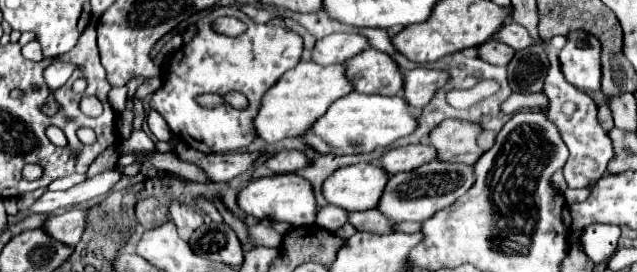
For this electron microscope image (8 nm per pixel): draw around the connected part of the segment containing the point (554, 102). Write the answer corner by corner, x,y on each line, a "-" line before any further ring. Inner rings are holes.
543,43
543,49
545,49
547,61
549,61
549,71
547,71
547,79
545,79
545,87
543,87
549,97
547,115
555,125
559,125
561,137
563,137
565,145
569,147
569,159
563,167
563,175
571,189
587,187
589,183
599,181
603,177
603,173
607,173
607,161
613,157
613,145
611,145
609,135
601,129
601,125
597,121
597,105
593,103
593,99
585,91
579,91
577,87
567,83
567,79
561,73
559,59
555,53
549,51
547,43

